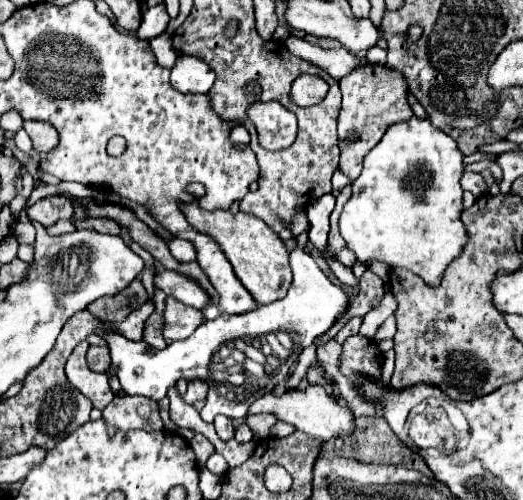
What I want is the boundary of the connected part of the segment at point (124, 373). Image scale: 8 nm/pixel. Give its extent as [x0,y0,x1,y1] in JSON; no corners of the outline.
[97,248,347,422]

